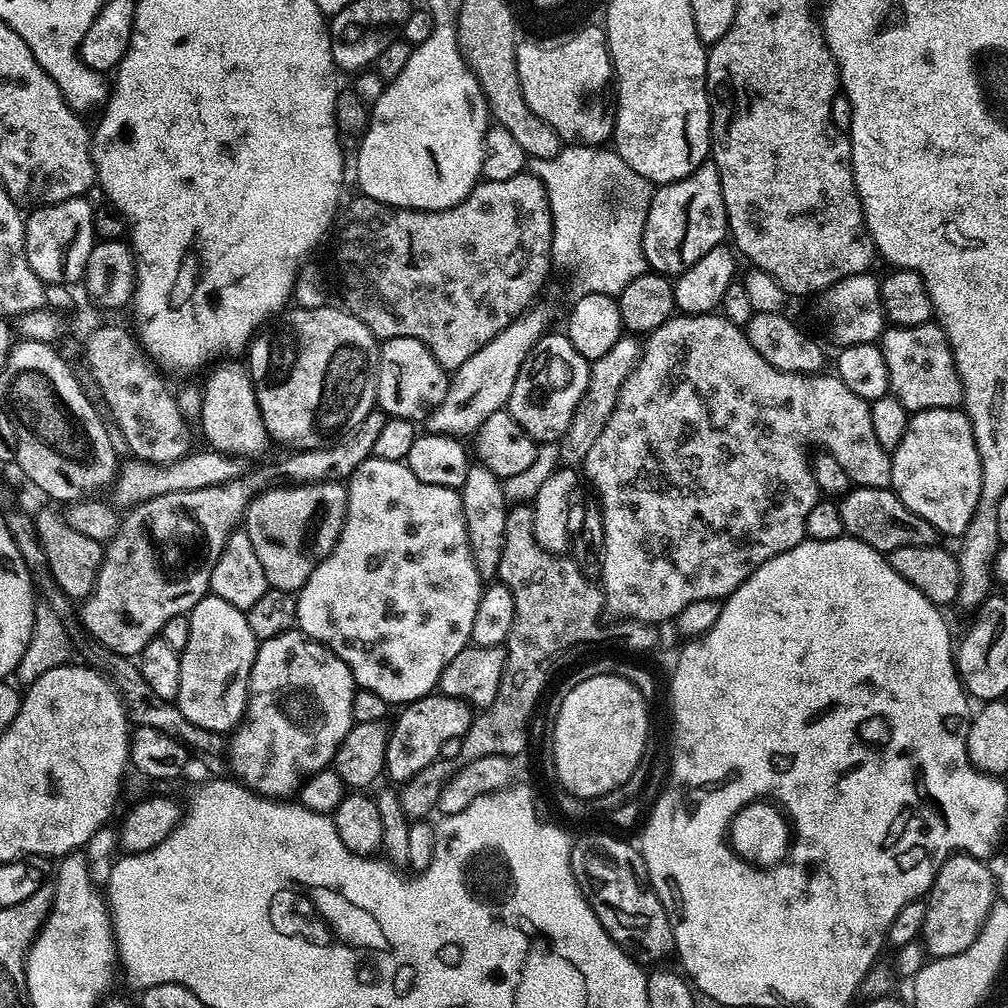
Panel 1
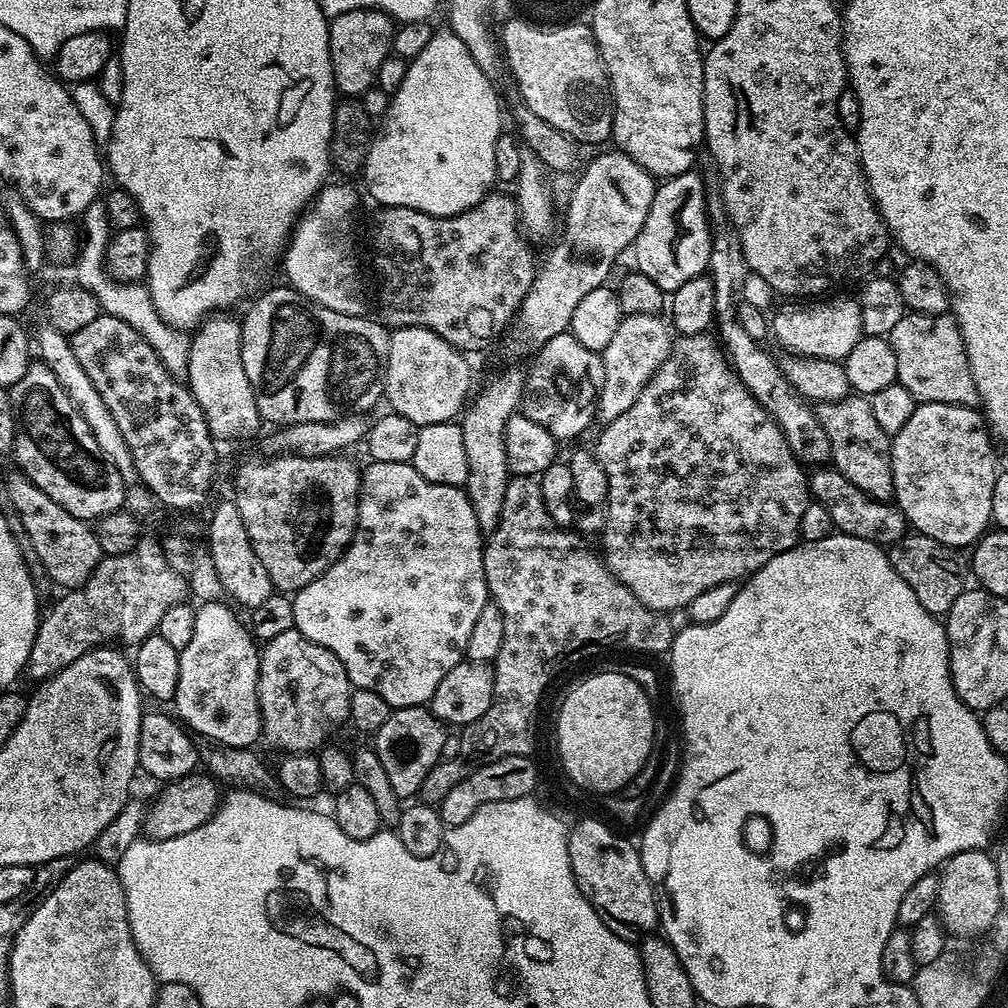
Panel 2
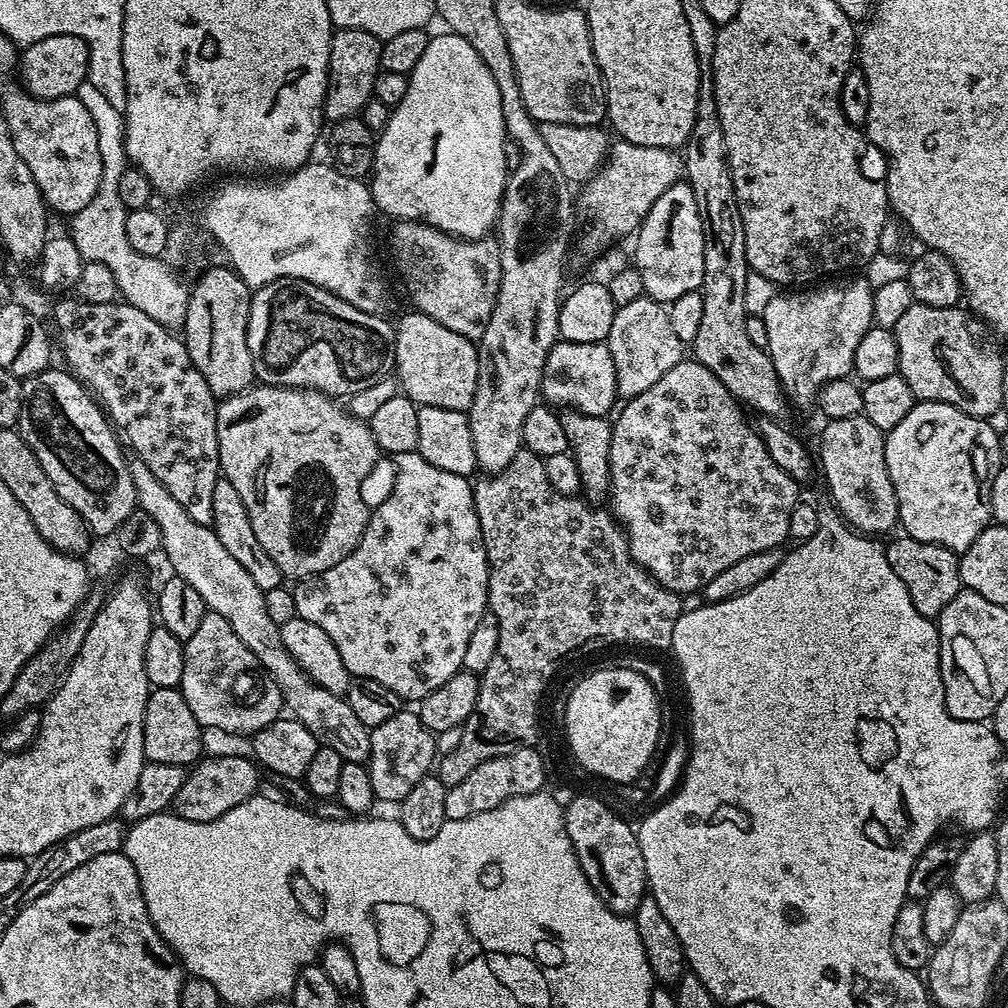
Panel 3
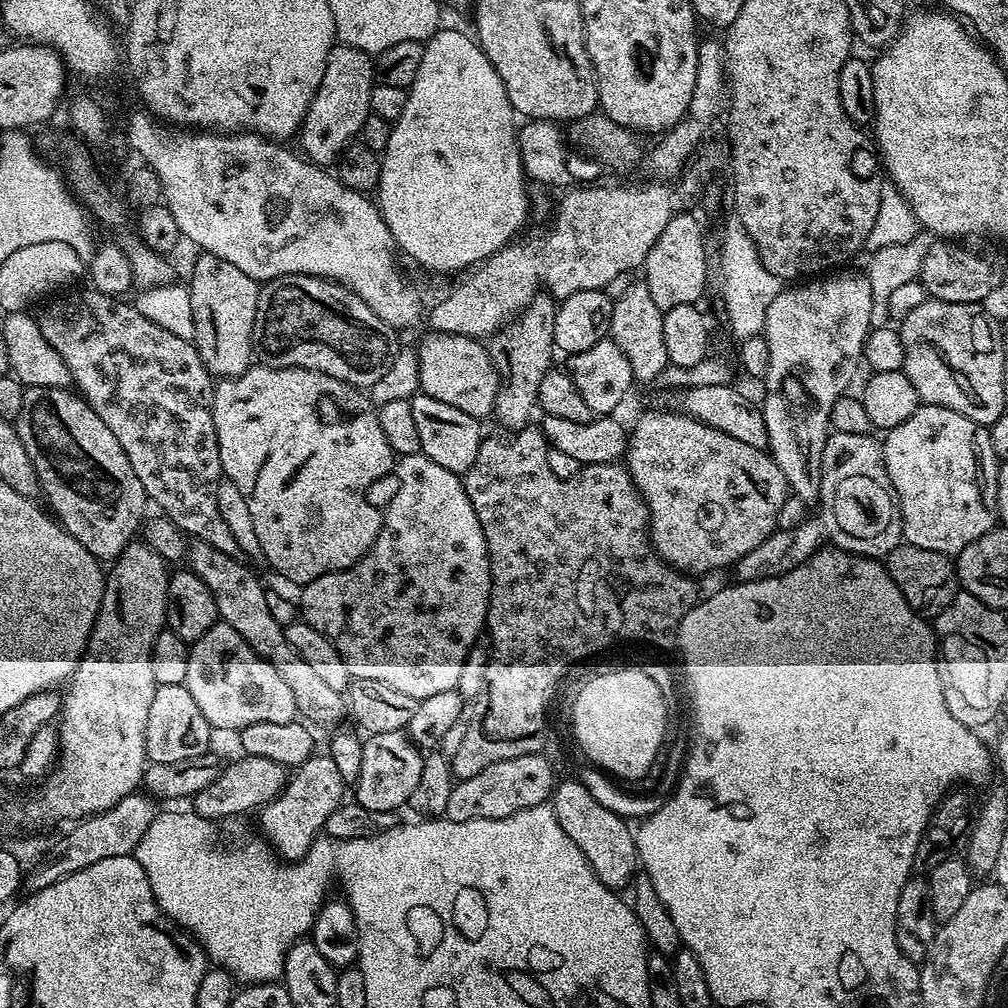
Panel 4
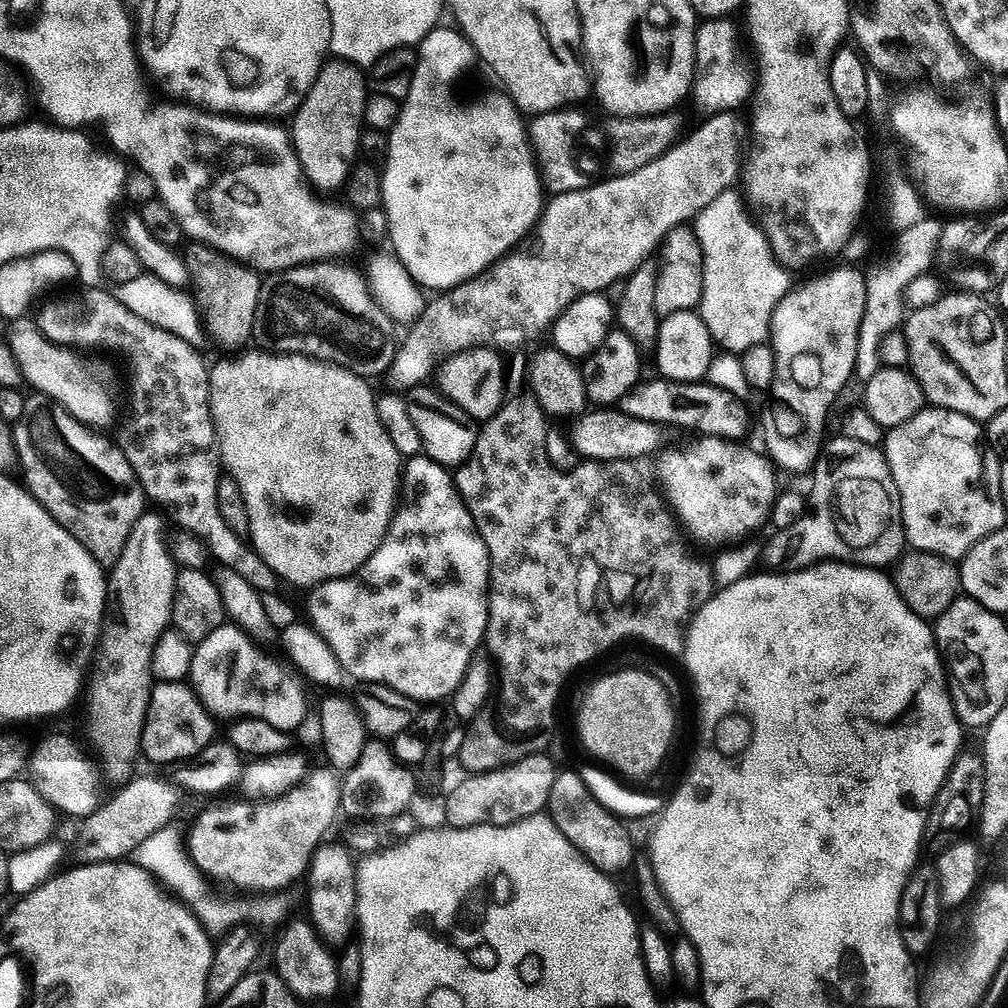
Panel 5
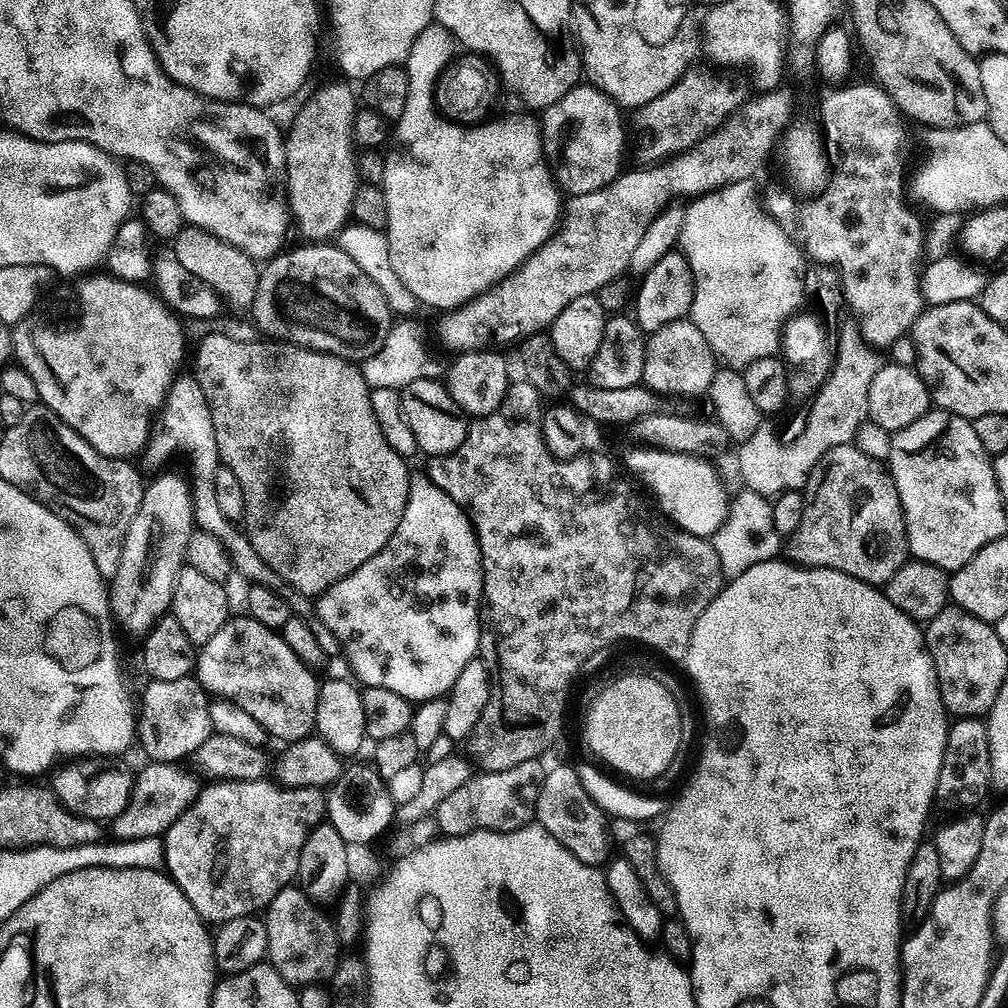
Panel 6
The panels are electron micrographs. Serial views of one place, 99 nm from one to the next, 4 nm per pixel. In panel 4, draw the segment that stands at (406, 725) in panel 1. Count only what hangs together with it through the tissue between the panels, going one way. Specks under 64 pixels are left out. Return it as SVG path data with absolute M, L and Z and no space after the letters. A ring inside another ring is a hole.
M404 732L374 734L363 741L362 766L354 781L354 800L368 811L396 812L407 805L421 777L424 756Z

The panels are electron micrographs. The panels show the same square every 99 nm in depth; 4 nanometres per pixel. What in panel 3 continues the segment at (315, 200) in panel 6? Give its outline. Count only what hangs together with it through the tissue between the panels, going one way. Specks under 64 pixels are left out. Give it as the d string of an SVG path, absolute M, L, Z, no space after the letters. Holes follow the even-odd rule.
M353 28L337 29L332 37L330 46L330 62L328 63L328 93L324 99L324 119L328 122L349 120L351 116L360 116L369 99L373 97L372 87L376 75L382 71L380 67L381 41L368 31Z

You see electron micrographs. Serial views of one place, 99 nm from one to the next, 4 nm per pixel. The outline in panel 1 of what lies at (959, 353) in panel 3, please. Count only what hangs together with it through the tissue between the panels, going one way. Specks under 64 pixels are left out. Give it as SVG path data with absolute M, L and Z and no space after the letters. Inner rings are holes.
M929 322L909 328L888 326L878 343L886 358L891 395L902 402L909 414L935 408L960 408L963 405L964 384L952 357L952 347L948 345L948 335L939 323Z

